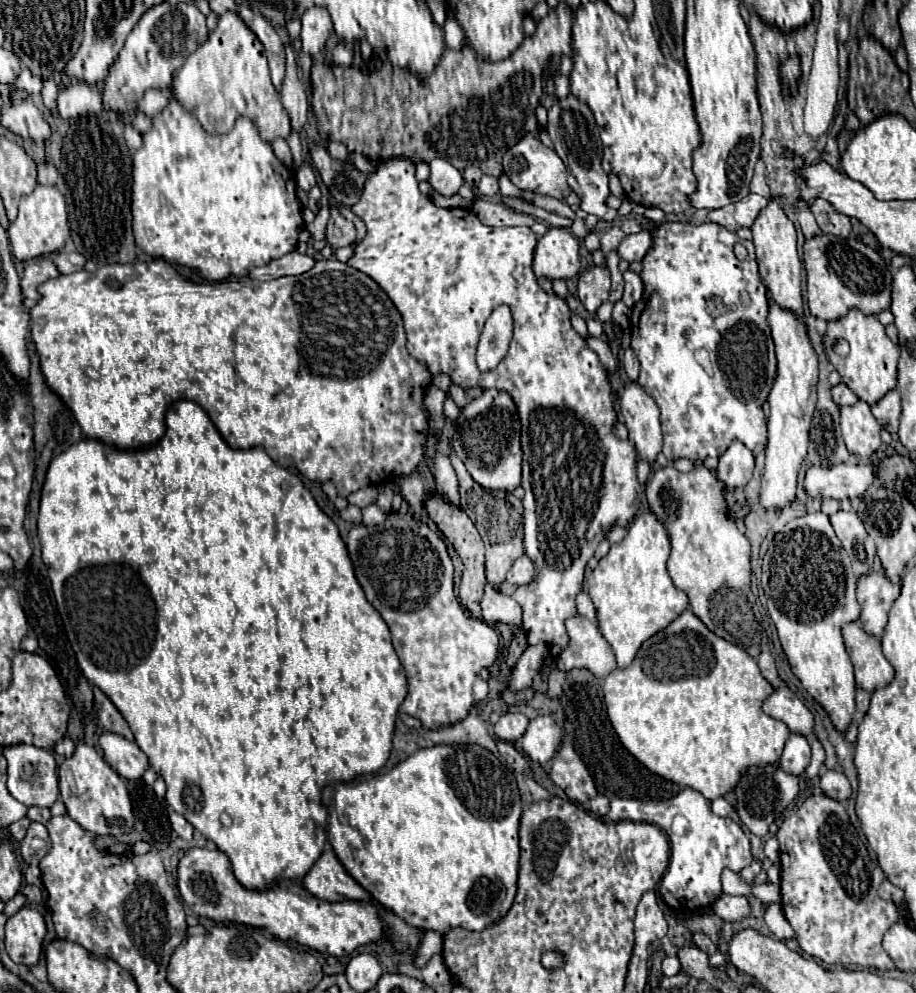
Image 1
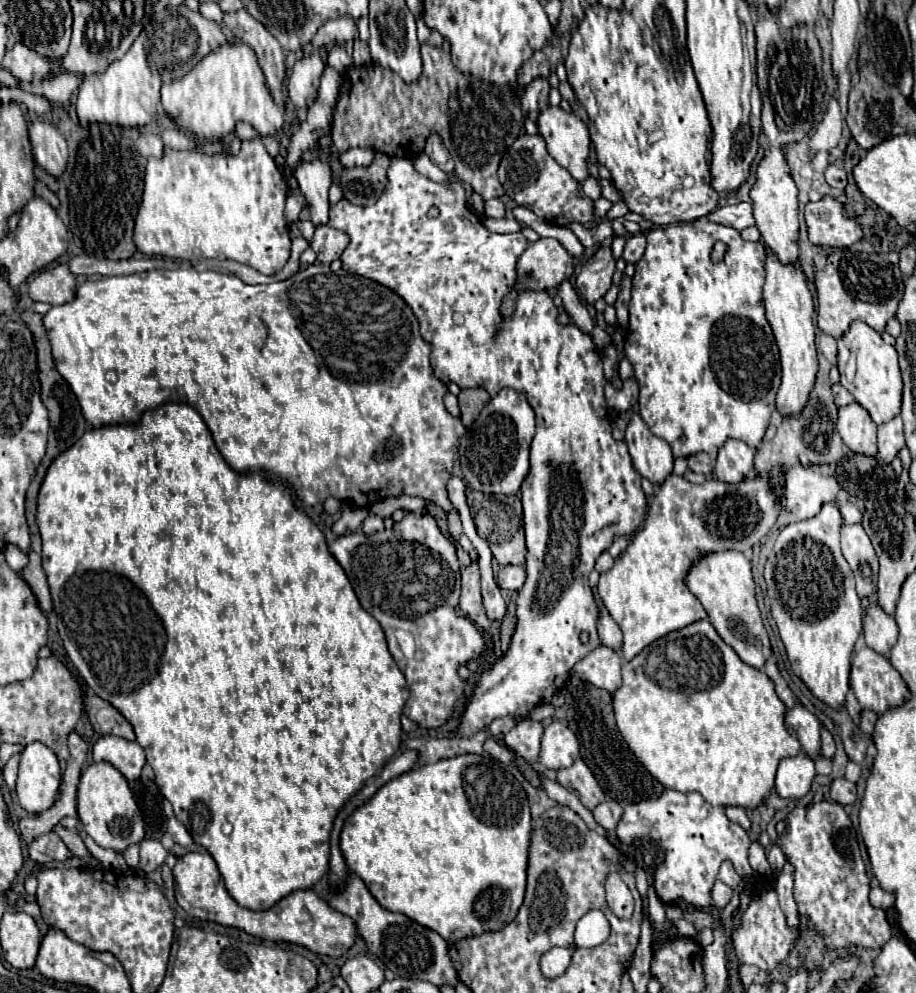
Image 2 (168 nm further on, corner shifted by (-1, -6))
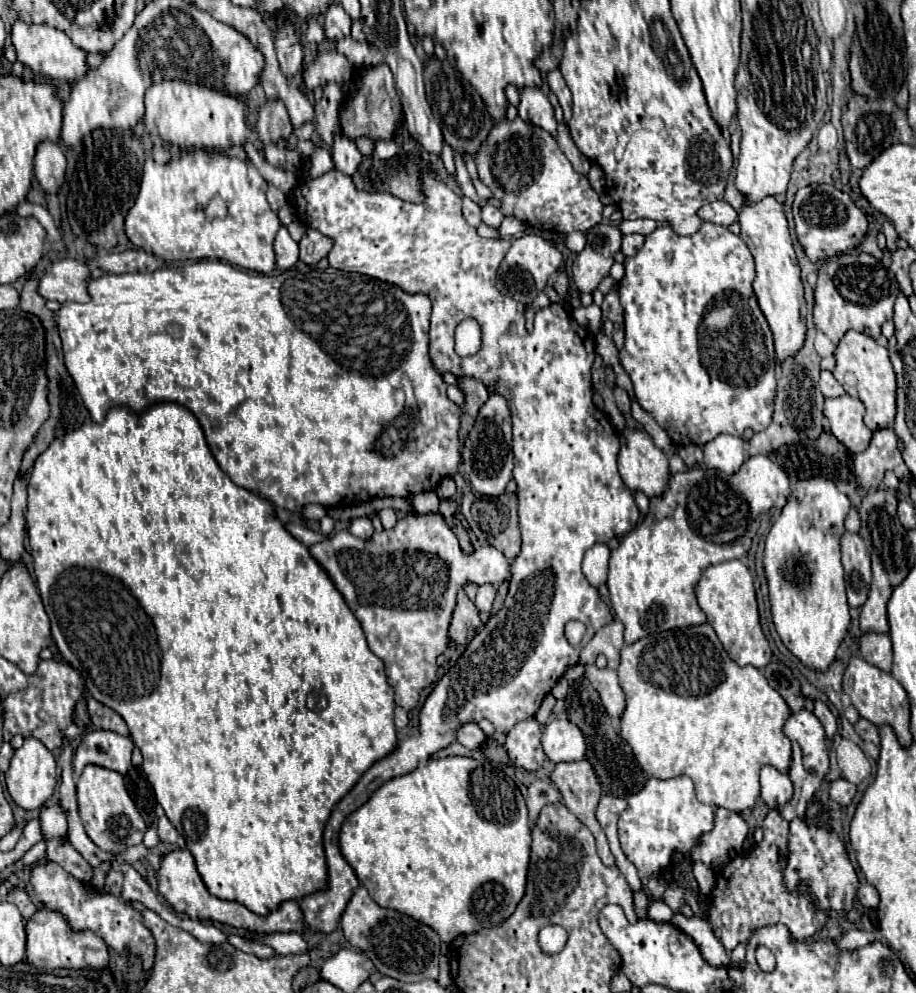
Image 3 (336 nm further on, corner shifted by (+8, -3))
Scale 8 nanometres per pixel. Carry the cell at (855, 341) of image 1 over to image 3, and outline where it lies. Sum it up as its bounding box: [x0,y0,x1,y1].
[834,331,896,429]

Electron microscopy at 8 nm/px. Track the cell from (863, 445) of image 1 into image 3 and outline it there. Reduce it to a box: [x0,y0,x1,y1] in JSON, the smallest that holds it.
[824,395,872,453]

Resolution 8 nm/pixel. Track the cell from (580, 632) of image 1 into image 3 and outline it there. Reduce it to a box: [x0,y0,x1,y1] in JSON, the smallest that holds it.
[586,665,626,717]

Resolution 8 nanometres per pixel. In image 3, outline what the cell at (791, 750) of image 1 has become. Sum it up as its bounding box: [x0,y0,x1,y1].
[760,765,794,811]

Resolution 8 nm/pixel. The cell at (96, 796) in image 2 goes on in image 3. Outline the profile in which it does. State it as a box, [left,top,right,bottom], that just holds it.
[76,765,146,853]

